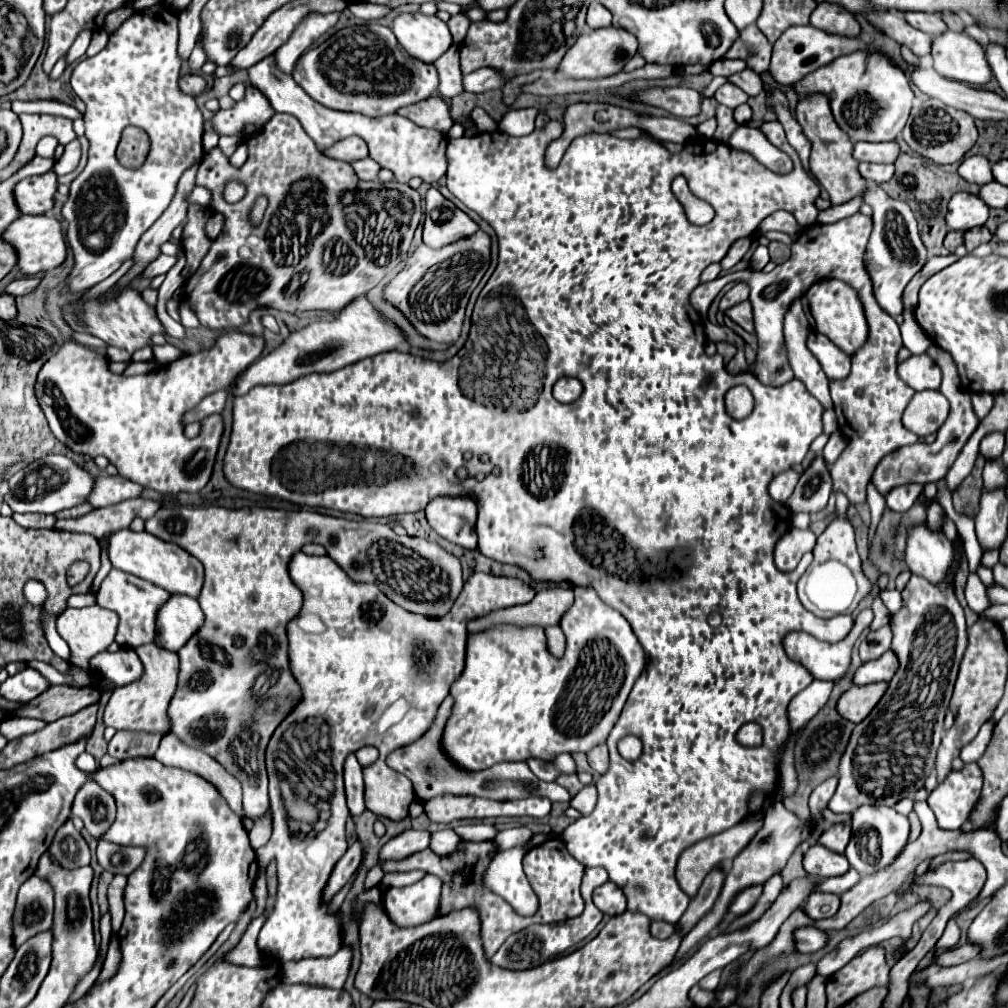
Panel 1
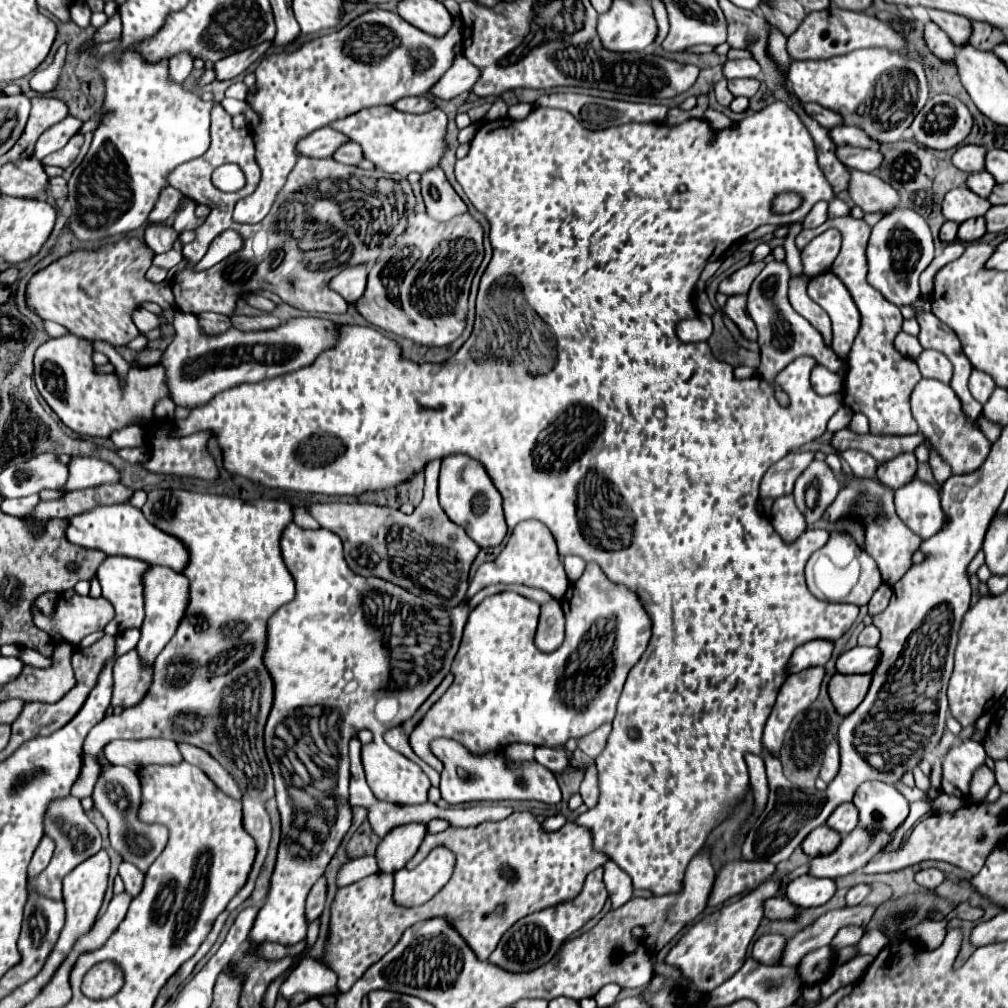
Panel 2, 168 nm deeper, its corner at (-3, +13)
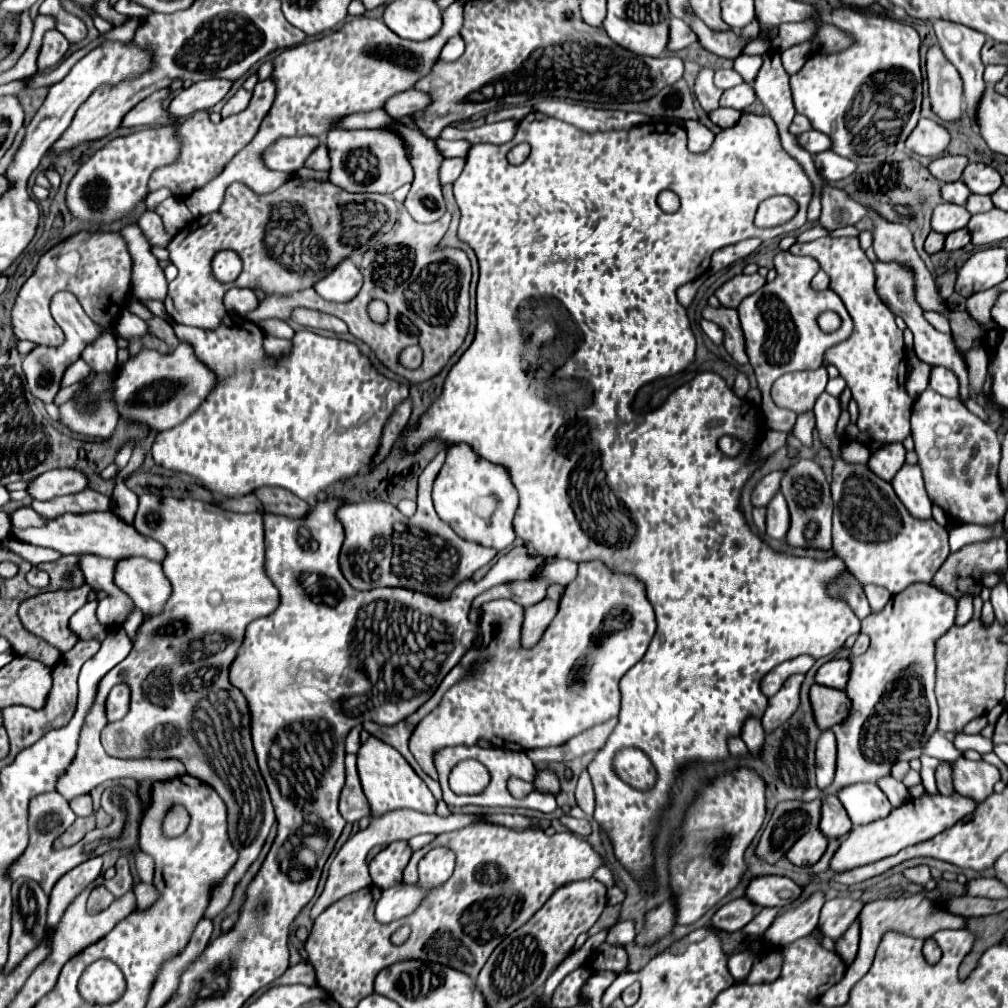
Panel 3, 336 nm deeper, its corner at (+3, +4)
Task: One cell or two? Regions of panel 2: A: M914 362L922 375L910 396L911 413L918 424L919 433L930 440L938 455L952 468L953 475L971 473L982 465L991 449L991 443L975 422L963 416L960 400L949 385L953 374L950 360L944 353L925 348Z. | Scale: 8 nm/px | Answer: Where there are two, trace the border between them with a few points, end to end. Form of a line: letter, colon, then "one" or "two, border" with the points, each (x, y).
A: two, border (922, 378), (935, 378), (948, 384)

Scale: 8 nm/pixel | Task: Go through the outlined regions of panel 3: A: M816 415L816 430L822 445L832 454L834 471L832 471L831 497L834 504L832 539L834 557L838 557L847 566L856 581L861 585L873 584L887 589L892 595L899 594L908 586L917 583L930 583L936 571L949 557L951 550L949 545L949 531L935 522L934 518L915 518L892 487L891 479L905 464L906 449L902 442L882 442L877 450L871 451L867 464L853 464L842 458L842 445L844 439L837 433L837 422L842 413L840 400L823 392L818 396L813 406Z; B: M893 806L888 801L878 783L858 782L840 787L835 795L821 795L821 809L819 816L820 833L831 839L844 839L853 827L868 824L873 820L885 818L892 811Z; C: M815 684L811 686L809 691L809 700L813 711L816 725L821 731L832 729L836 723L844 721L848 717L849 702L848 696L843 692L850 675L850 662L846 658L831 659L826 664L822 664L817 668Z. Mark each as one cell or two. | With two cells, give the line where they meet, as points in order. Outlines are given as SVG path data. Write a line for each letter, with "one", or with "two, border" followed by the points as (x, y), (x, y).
A: two, border (867, 463), (877, 475), (890, 482)
B: two, border (835, 794), (844, 810), (853, 826)
C: two, border (815, 683), (829, 687), (843, 690)

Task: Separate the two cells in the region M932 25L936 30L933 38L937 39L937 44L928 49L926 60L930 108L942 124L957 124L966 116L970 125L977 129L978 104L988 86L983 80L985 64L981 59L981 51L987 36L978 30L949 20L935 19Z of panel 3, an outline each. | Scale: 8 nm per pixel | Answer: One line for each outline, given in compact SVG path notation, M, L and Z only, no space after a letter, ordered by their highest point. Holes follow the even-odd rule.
M935 19L931 26L934 25L936 34L933 38L937 39L937 45L940 46L945 58L956 67L958 73L963 80L963 111L964 116L969 118L970 125L977 129L977 108L981 100L981 96L988 84L983 80L983 73L985 72L985 64L981 59L981 51L984 46L987 36L981 34L978 30L969 28L957 22L949 22L949 20Z
M939 45L927 51L926 72L929 103L938 122L957 124L964 117L963 80L956 67L945 58Z

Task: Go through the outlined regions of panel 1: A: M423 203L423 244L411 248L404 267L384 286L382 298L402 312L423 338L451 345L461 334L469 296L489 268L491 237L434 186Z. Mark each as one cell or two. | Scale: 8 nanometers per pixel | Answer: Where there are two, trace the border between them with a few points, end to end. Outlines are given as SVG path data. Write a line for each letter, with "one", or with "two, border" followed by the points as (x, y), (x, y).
A: two, border (480, 229), (440, 247), (430, 247), (423, 243)

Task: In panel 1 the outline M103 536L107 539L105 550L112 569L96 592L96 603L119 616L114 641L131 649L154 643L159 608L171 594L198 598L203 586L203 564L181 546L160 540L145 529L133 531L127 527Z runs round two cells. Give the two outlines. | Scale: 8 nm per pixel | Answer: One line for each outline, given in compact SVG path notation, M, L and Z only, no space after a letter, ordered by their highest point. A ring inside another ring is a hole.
M129 527L104 534L107 539L105 550L112 568L134 574L156 584L171 594L183 594L198 598L203 586L204 568L198 558L191 556L181 546L160 540L145 529L133 531Z
M112 568L103 580L98 592L96 603L101 608L112 610L119 616L119 623L115 635L115 642L124 648L137 649L139 646L154 643L156 635L156 619L158 610L167 602L171 593L160 586L143 580L134 574Z

